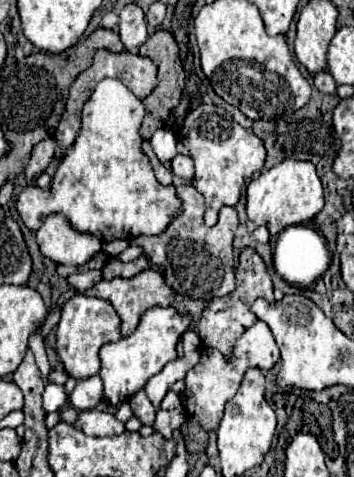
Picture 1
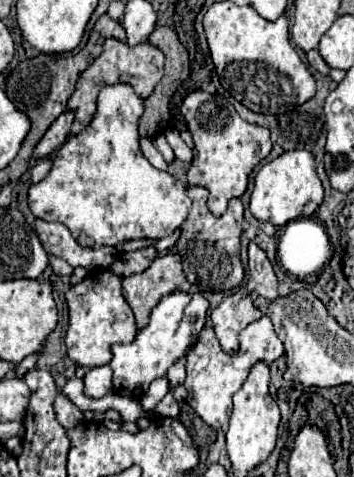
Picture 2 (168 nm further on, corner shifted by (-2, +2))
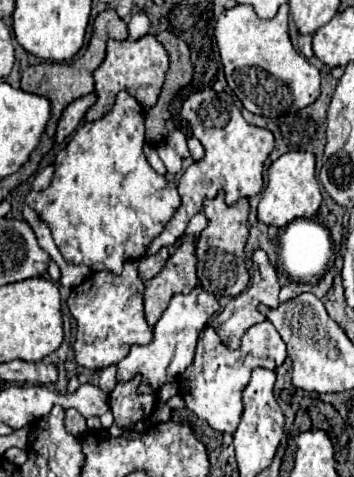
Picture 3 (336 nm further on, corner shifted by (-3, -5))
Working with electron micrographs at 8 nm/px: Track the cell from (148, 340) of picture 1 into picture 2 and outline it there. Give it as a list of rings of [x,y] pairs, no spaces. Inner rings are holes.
[[[175,291],[165,295],[159,305],[151,311],[151,321],[145,329],[139,331],[137,339],[129,345],[113,345],[113,389],[119,395],[141,397],[149,383],[157,377],[163,377],[167,369],[193,347],[195,337],[205,327],[205,313],[209,309],[209,301],[201,293],[185,293]]]

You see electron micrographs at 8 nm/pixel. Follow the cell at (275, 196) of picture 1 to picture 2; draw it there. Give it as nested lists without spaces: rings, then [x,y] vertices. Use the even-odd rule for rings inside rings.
[[[305,149],[283,153],[273,161],[267,161],[255,175],[255,189],[251,195],[251,213],[259,221],[269,221],[275,227],[287,225],[287,221],[309,217],[323,201],[323,185],[315,171],[315,159]]]

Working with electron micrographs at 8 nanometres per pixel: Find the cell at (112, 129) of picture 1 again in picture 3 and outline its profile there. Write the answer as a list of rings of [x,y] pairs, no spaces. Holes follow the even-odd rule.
[[[120,92],[110,112],[100,120],[84,124],[74,132],[64,150],[58,152],[54,160],[52,184],[42,192],[30,192],[26,204],[48,224],[52,238],[64,258],[72,264],[86,264],[94,270],[122,272],[124,262],[138,260],[148,244],[162,234],[166,224],[174,218],[182,200],[176,184],[160,176],[142,152],[144,146],[144,114],[142,106],[128,94]]]

